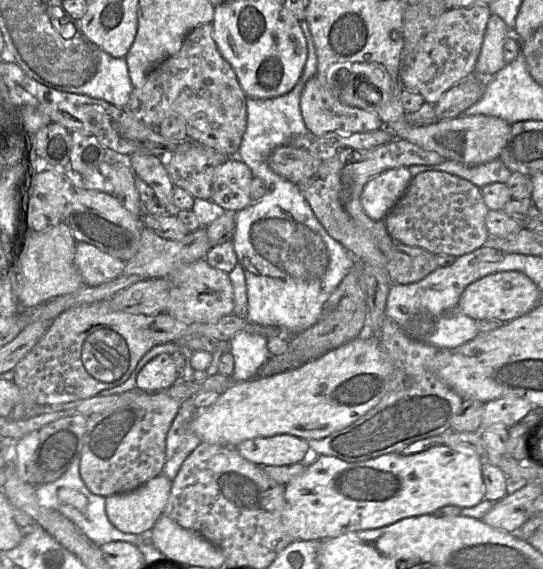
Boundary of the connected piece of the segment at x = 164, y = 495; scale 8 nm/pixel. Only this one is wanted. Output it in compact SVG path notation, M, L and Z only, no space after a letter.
M160 474L133 491L106 497L109 521L123 533L149 533L164 512L172 482Z

